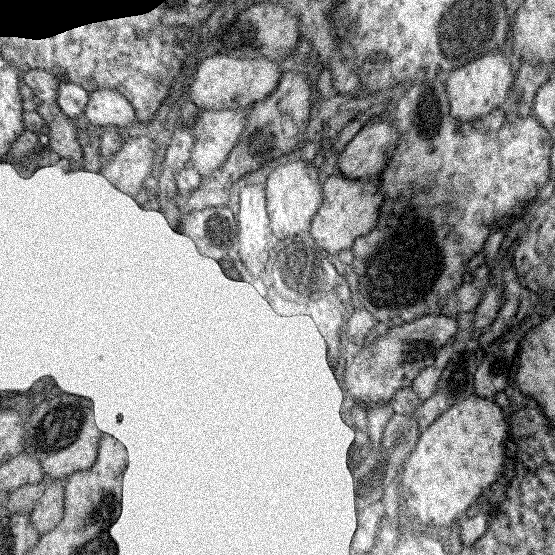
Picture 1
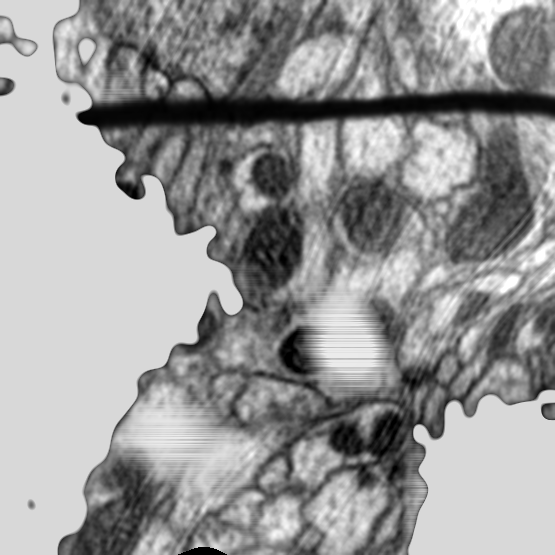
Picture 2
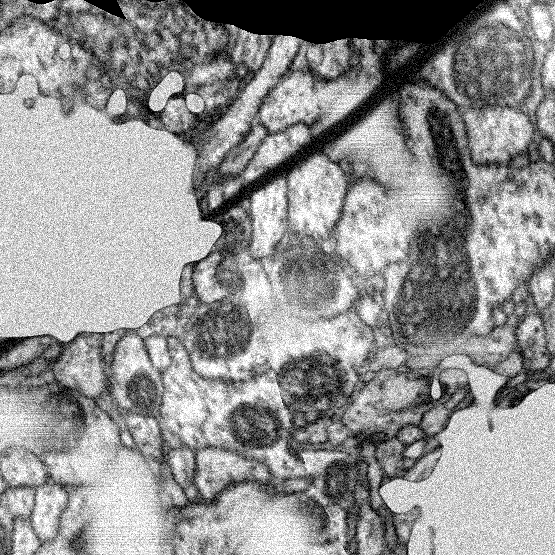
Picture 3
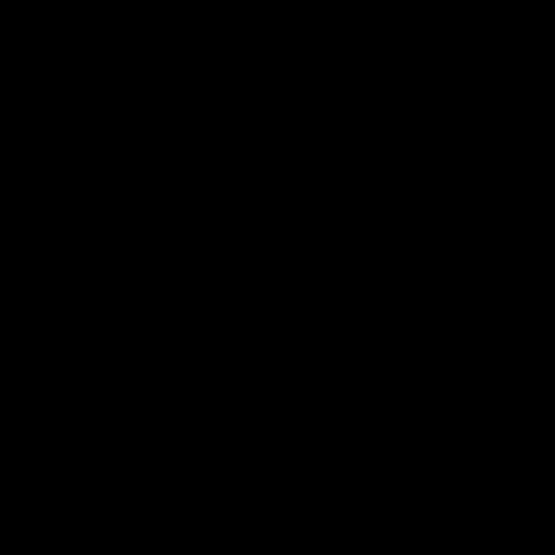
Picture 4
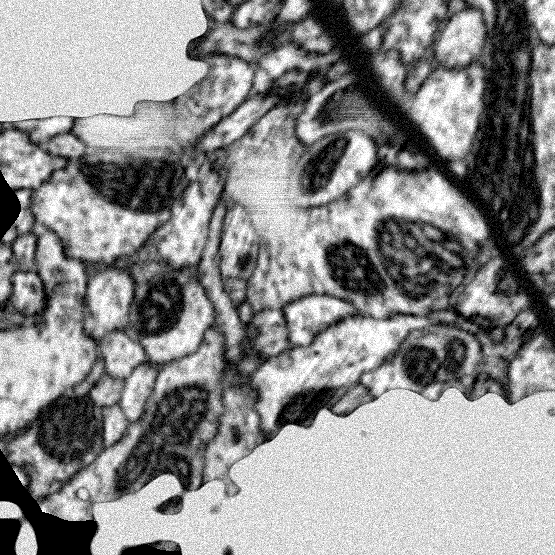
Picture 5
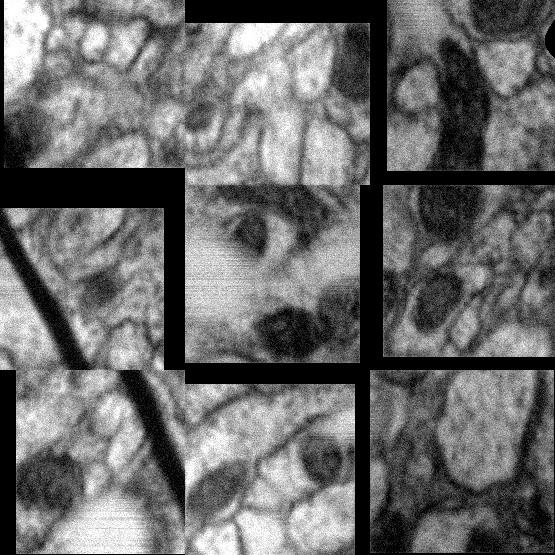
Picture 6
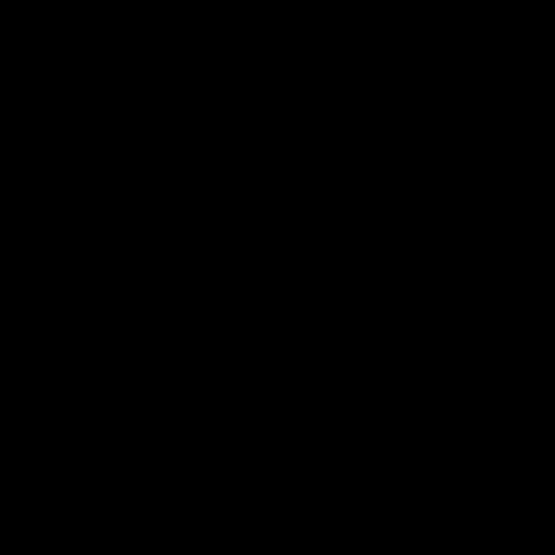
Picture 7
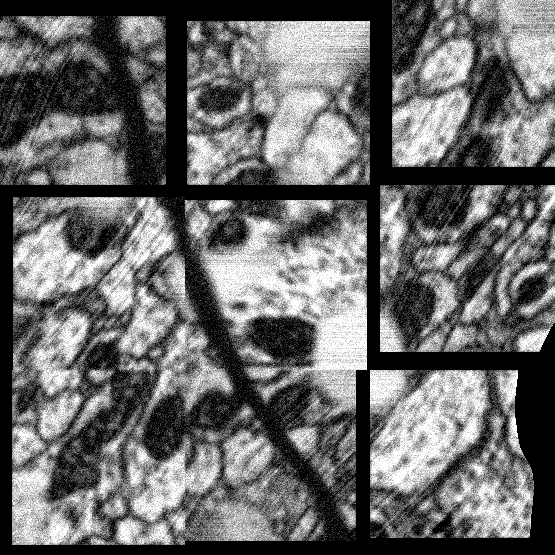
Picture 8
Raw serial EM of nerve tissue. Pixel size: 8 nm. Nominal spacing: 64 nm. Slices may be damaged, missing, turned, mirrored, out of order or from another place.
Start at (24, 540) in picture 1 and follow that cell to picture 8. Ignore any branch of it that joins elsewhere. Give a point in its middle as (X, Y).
(24, 442)

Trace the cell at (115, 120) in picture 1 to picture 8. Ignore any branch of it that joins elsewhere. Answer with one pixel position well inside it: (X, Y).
(139, 25)

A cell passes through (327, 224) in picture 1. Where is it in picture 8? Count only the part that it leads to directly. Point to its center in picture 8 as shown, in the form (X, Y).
(422, 133)

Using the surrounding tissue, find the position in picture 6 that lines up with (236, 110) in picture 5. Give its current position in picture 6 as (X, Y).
(114, 236)

